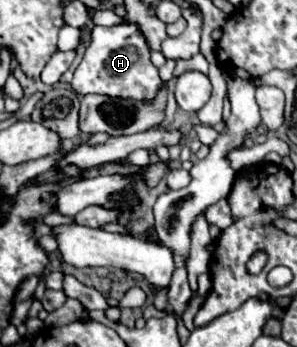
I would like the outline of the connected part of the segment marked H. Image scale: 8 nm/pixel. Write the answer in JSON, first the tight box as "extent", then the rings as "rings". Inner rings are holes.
{"extent":[72,21,166,101],"rings":[[[126,21],[114,27],[94,27],[84,59],[74,71],[72,89],[80,95],[98,93],[108,97],[124,97],[134,101],[154,101],[156,93],[166,87],[158,69],[150,61],[150,47],[138,23]]]}

